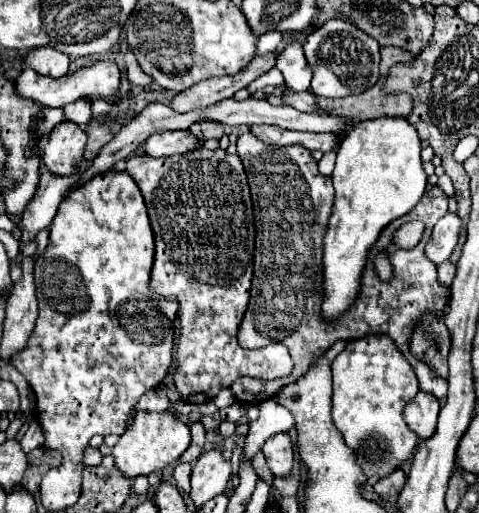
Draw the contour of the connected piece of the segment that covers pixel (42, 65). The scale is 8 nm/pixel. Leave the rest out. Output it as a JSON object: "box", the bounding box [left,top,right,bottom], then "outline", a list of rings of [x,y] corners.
{"box":[25,48,69,78],"outline":[[[35,48],[27,52],[25,64],[41,76],[61,78],[69,72],[69,56],[57,52],[55,48]]]}

